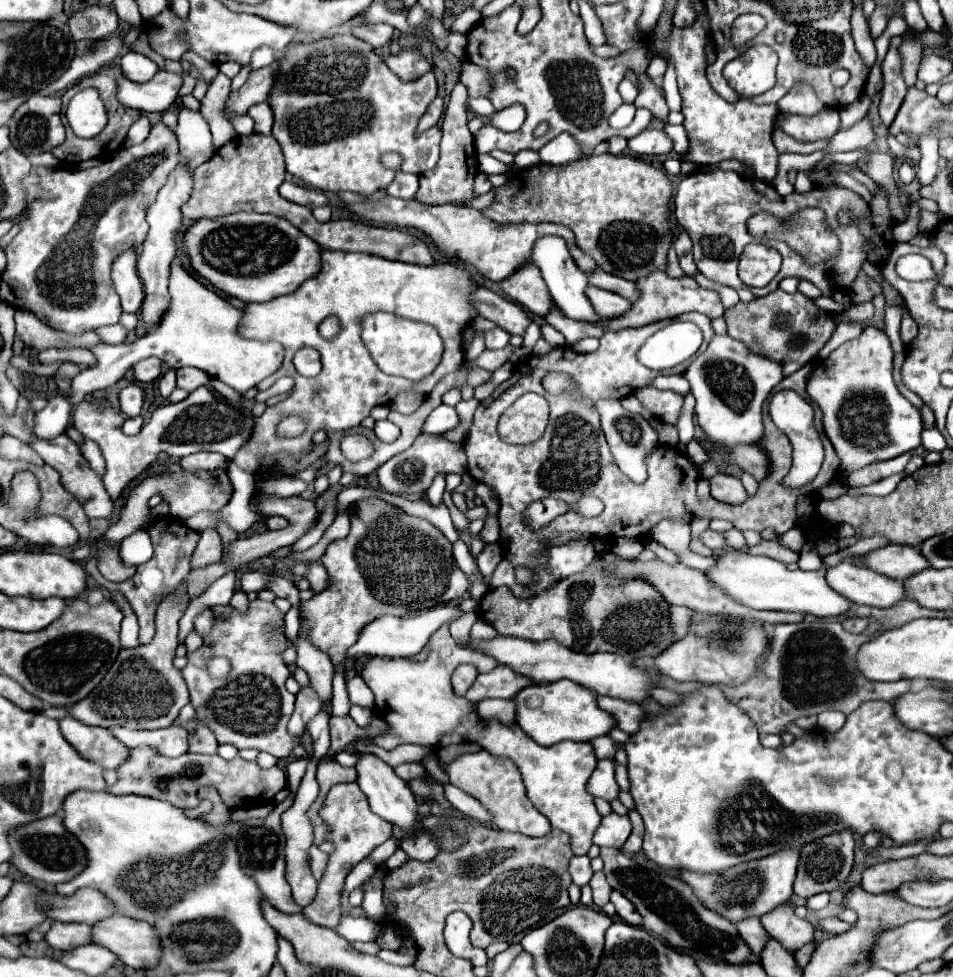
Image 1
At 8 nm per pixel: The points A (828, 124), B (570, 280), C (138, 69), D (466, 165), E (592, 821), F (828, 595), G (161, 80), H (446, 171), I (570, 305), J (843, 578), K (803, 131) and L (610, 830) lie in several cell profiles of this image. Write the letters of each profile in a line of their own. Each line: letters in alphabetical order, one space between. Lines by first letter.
A K
B I
C
D H
E
F
G
J
L

